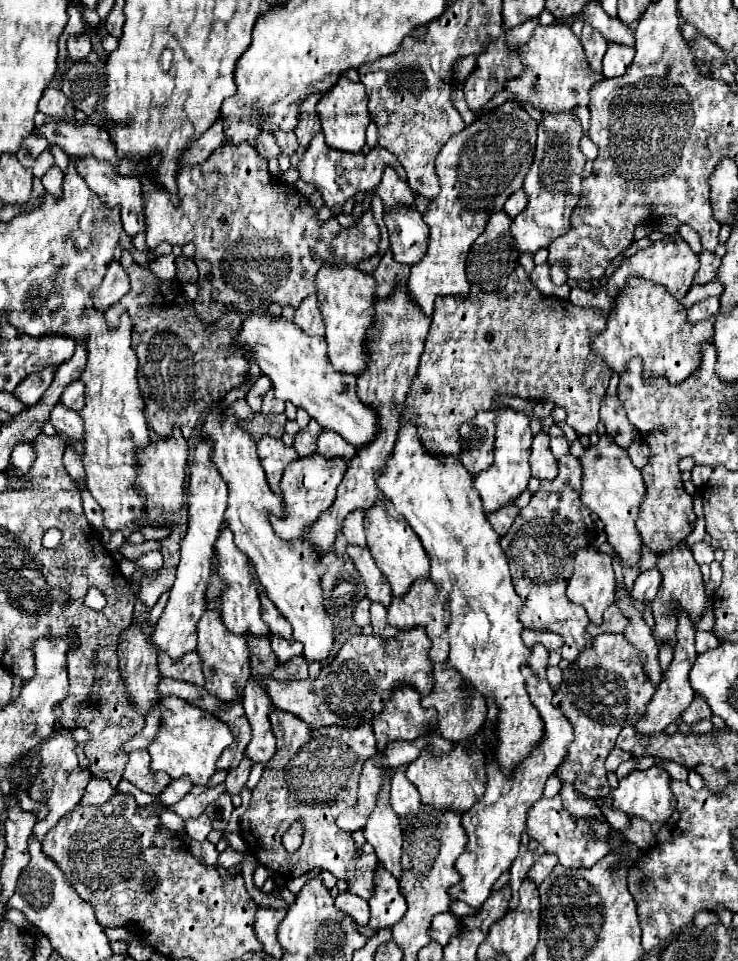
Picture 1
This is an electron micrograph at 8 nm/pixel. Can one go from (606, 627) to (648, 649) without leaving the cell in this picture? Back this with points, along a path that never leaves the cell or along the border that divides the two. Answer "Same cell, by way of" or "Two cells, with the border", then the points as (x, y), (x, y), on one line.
Two cells, with the border (615, 604), (619, 606), (620, 613), (623, 613), (623, 616), (628, 618), (628, 626), (624, 629), (624, 632), (622, 634)

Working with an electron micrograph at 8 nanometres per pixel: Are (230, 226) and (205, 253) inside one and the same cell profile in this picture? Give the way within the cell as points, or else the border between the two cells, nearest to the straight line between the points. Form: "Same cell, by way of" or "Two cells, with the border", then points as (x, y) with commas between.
Same cell, by way of (216, 254)

